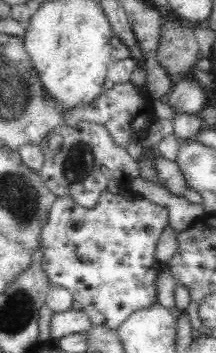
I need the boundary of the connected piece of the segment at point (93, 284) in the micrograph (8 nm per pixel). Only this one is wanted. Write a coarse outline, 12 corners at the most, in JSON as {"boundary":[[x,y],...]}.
{"boundary":[[56,197],[43,270],[92,326],[157,303],[168,209]]}

